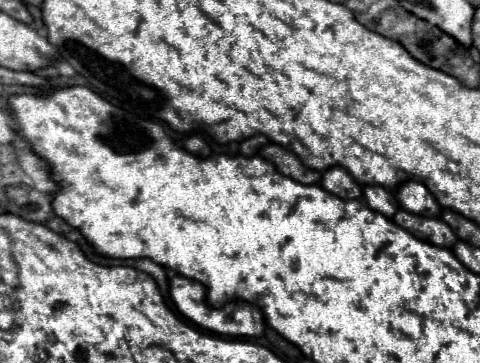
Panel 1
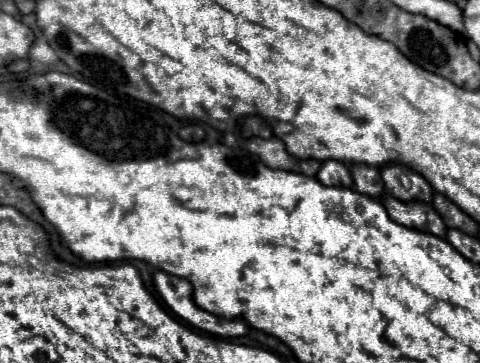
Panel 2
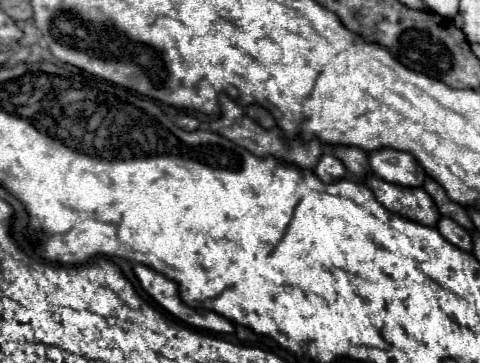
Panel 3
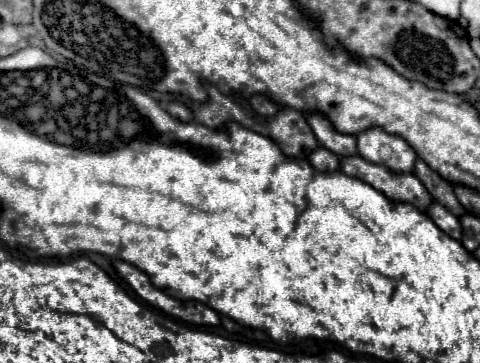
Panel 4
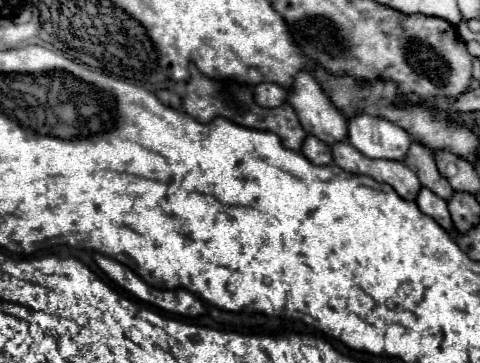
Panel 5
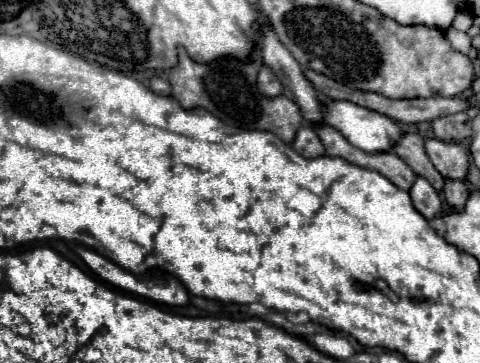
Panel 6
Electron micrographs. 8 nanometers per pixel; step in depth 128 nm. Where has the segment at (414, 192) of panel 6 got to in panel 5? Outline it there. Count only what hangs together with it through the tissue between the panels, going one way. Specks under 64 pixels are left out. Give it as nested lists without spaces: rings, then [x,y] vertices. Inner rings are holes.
[[[422,188],[420,194],[418,194],[418,198],[416,198],[416,204],[418,204],[418,208],[424,214],[428,214],[430,218],[434,218],[444,230],[448,230],[448,232],[454,230],[454,224],[452,224],[452,218],[450,218],[446,200],[442,200],[440,196],[436,196],[428,188]]]

